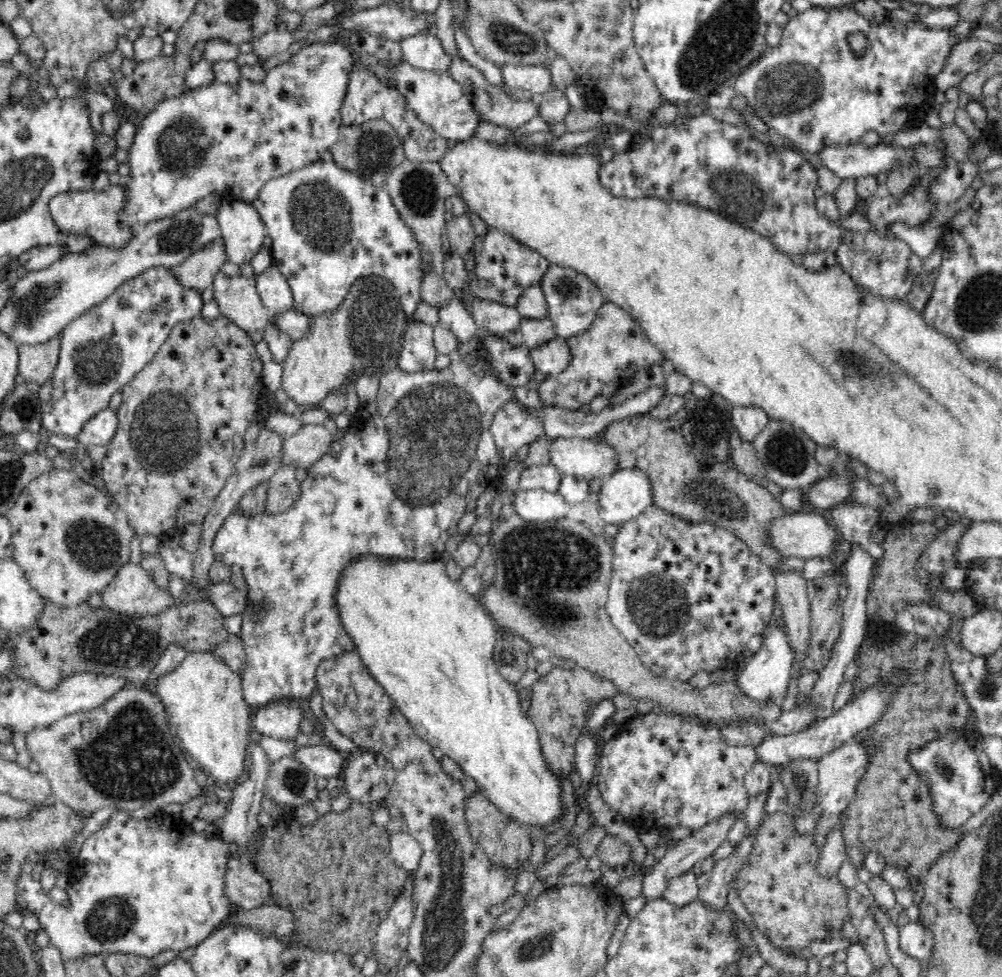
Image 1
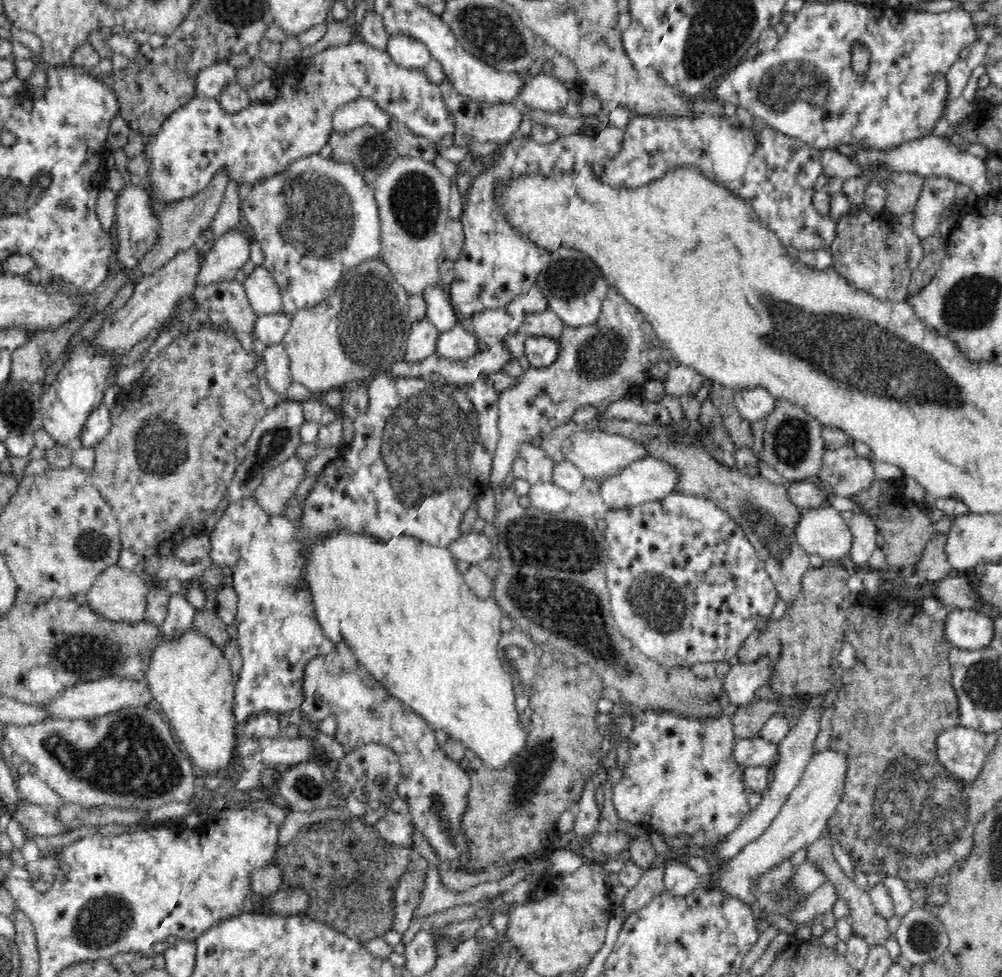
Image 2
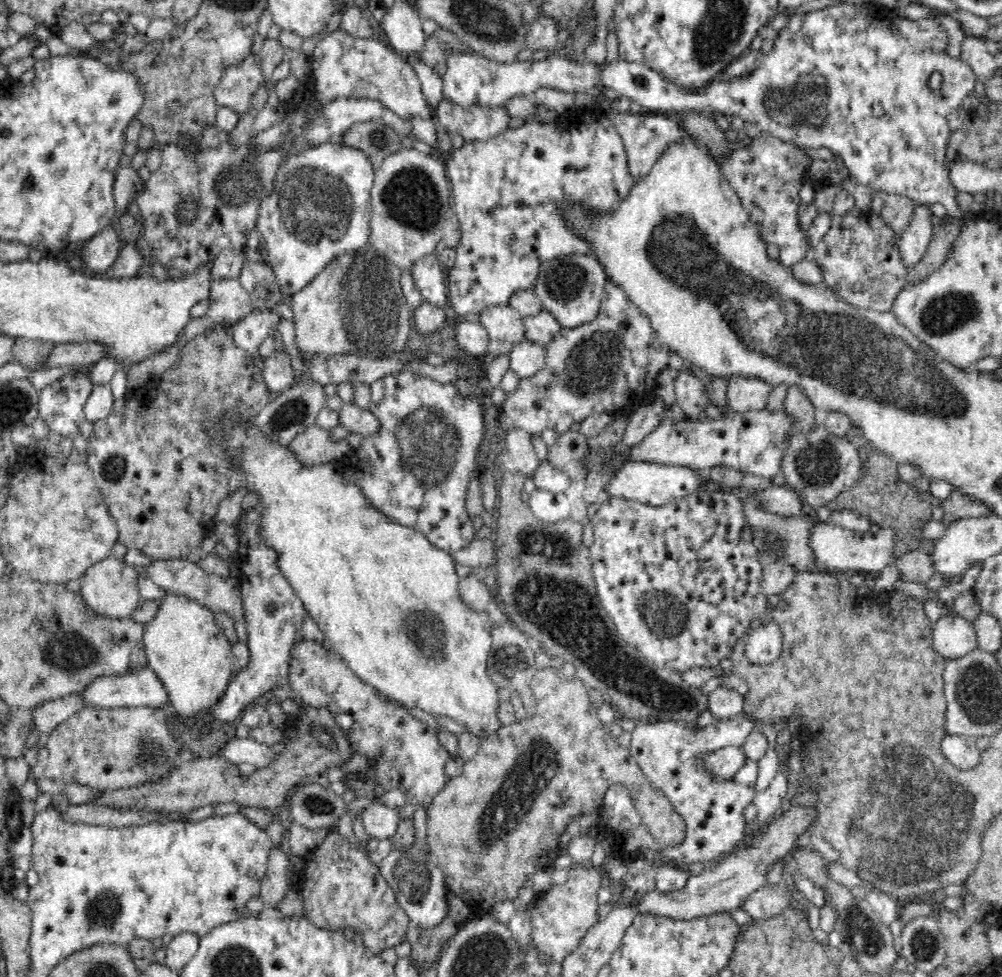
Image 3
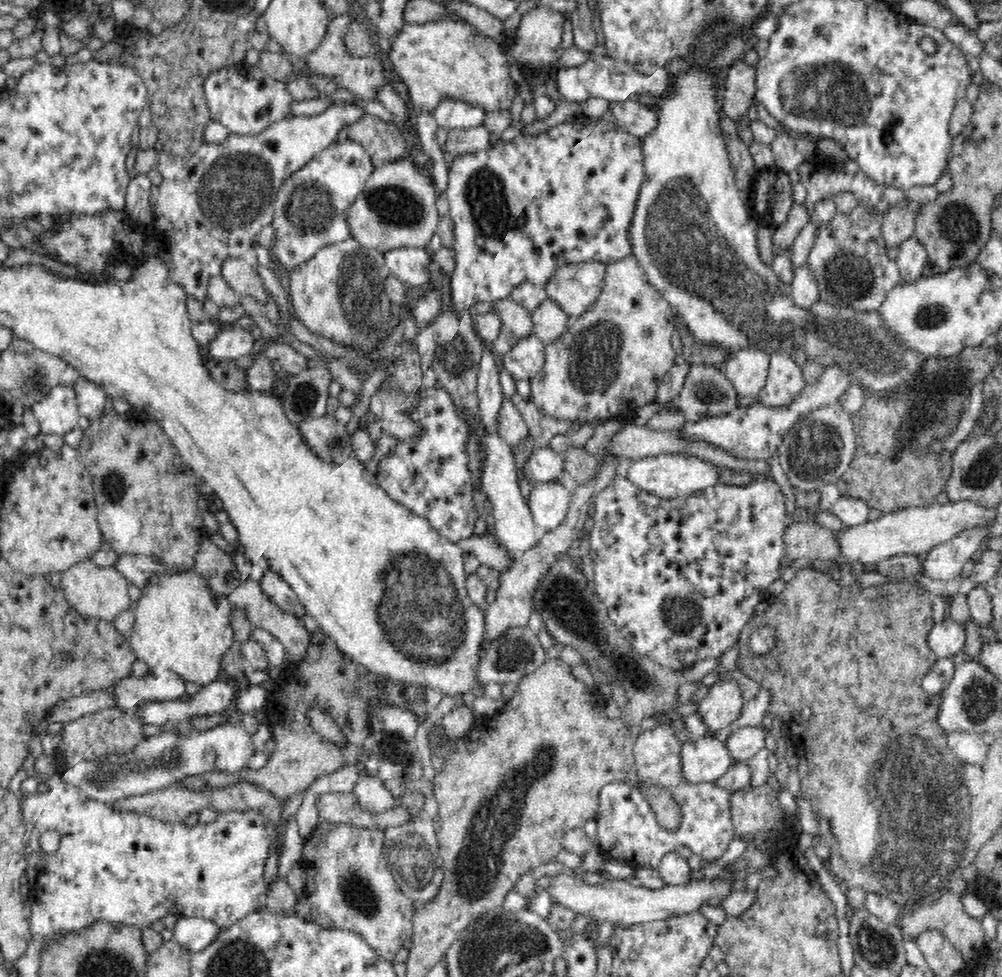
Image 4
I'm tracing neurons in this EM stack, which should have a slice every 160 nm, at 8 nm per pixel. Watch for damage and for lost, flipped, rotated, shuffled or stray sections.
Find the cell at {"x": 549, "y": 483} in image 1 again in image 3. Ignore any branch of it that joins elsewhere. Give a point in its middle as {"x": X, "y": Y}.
{"x": 518, "y": 455}

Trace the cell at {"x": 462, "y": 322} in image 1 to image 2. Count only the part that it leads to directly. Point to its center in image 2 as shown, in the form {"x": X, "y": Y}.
{"x": 440, "y": 312}

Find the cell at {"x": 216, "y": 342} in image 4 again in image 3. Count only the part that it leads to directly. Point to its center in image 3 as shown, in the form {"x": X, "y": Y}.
{"x": 248, "y": 333}

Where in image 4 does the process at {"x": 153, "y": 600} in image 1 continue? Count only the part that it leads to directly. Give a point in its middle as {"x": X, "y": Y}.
{"x": 95, "y": 593}

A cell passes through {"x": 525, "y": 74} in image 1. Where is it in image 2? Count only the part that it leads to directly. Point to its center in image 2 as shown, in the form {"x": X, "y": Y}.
{"x": 544, "y": 92}

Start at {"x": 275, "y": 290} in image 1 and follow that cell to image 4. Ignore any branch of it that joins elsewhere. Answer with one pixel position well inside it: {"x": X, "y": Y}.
{"x": 244, "y": 279}

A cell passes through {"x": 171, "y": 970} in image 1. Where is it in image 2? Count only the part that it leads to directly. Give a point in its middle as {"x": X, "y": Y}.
{"x": 180, "y": 958}

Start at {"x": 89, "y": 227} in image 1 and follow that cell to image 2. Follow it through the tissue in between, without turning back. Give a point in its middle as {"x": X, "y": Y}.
{"x": 137, "y": 226}

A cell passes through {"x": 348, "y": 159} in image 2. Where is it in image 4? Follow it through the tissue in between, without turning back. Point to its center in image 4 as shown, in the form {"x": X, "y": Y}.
{"x": 383, "y": 140}

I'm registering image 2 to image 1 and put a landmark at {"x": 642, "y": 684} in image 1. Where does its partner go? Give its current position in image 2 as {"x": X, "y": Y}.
{"x": 645, "y": 678}

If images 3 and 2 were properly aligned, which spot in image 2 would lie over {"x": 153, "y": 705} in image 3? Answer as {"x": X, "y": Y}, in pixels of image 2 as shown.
{"x": 150, "y": 711}

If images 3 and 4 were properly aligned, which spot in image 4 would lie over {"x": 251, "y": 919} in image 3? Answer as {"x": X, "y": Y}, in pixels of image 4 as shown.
{"x": 256, "y": 913}

